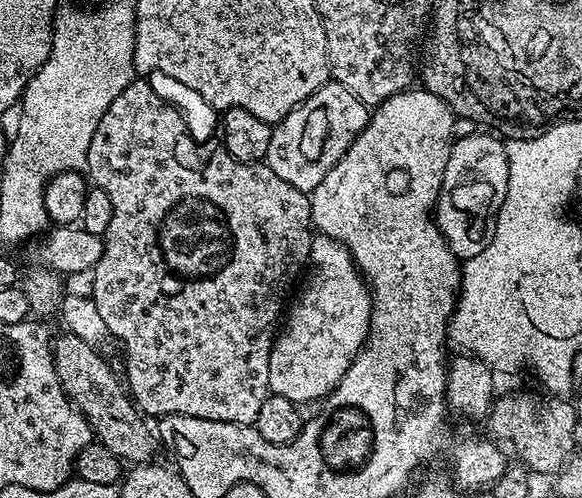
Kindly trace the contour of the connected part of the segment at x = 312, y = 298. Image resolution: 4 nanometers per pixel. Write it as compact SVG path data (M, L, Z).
M321 233L315 234L310 240L309 271L310 276L307 277L298 300L294 304L289 304L284 326L277 332L274 348L270 350L268 373L271 392L280 397L288 397L288 401L299 405L310 403L313 399L321 401L333 391L344 377L344 373L348 373L358 350L366 344L366 334L370 332L370 288L354 263L350 249L342 243L337 243L332 237Z

